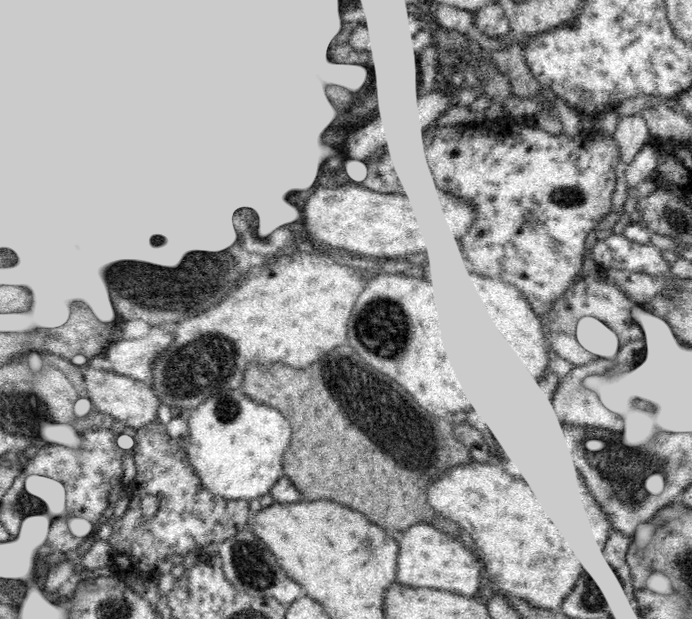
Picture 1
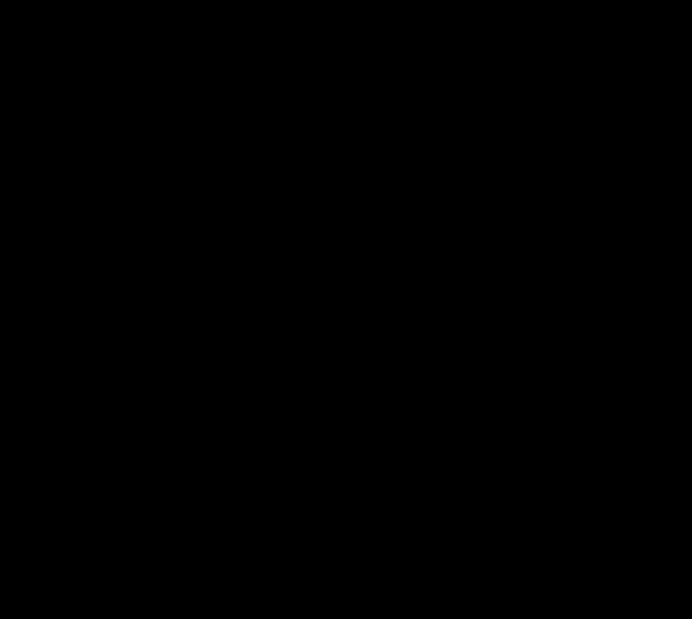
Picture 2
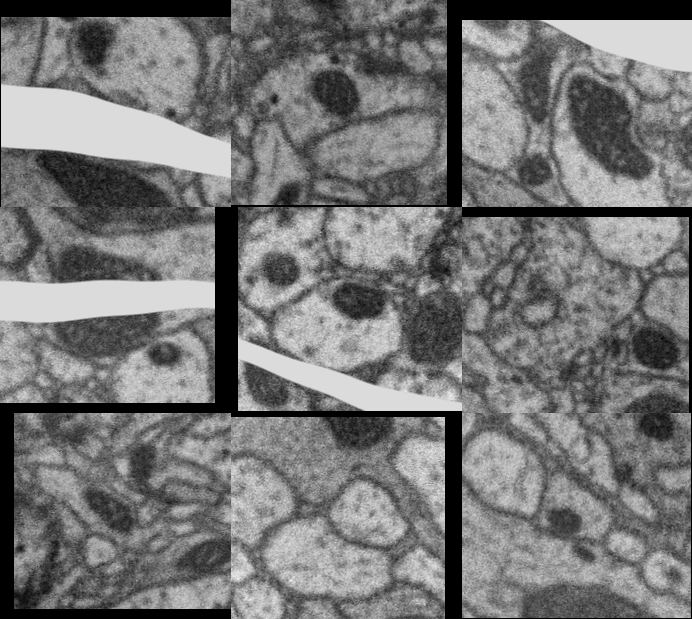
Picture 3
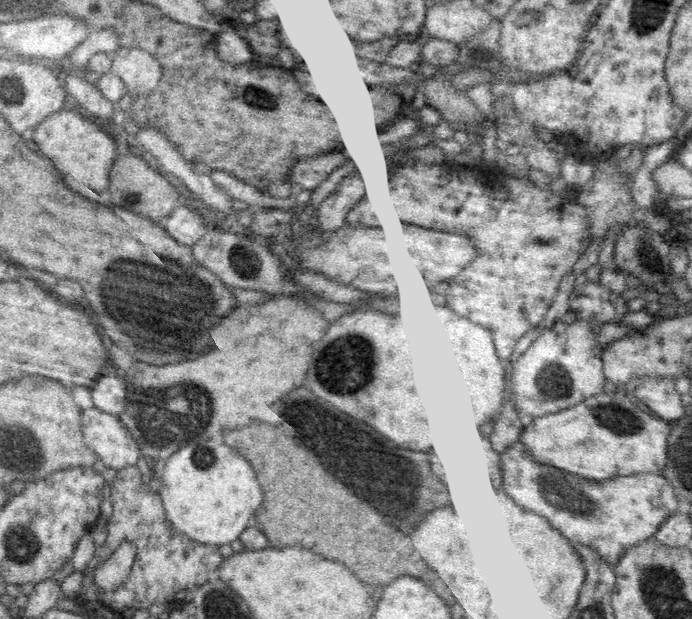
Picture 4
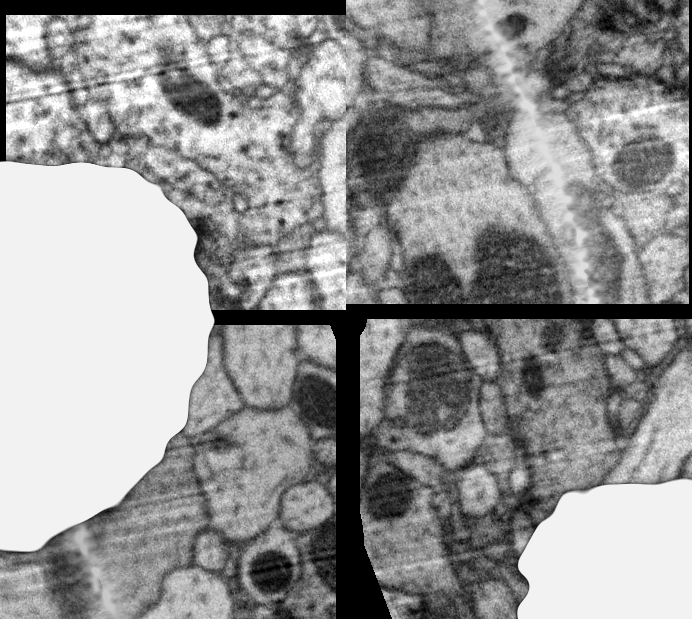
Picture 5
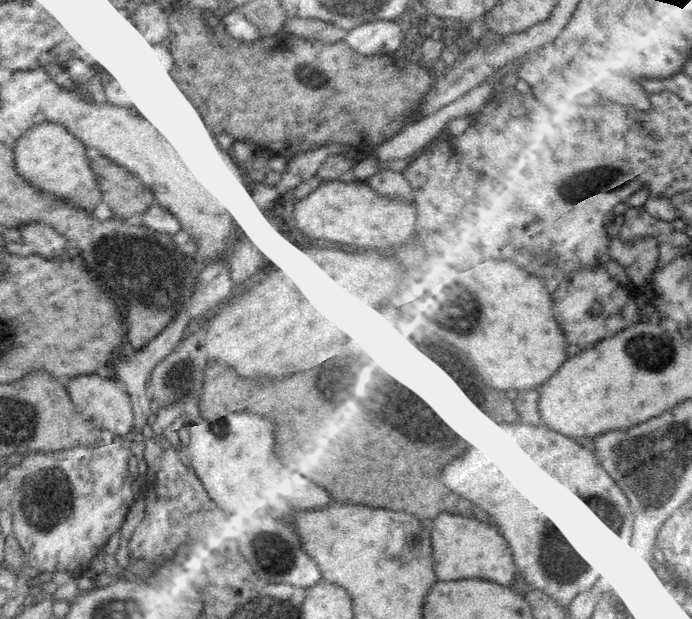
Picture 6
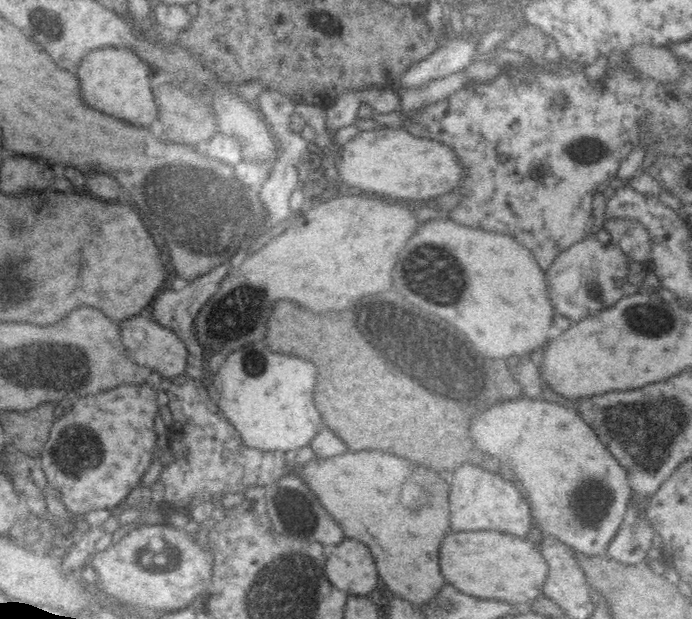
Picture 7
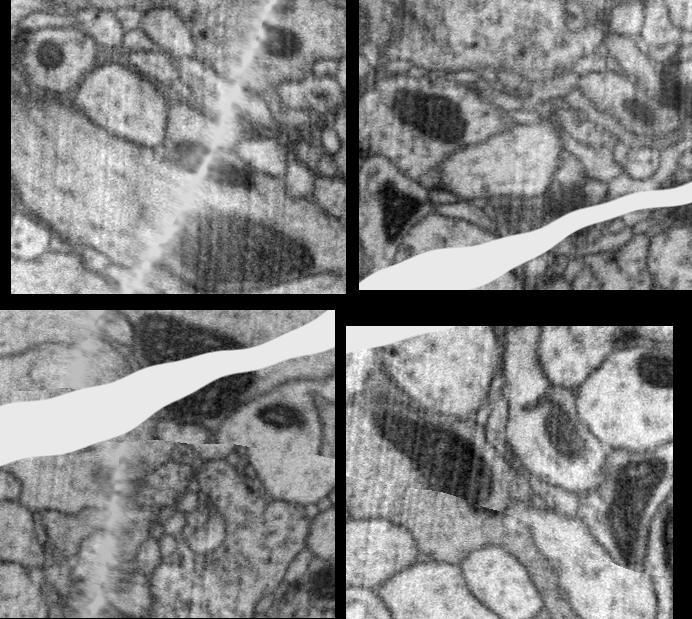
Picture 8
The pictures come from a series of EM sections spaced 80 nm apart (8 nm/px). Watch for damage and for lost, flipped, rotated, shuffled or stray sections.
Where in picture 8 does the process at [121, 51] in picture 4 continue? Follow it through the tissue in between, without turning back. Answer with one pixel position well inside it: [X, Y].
[164, 25]

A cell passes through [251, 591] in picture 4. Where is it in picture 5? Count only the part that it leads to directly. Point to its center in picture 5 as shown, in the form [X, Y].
[243, 465]

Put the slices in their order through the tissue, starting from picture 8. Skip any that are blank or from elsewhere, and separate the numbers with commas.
8, 3, 4, 1, 7, 6, 5

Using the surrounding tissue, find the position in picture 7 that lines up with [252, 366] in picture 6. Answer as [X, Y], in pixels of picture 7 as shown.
[313, 291]

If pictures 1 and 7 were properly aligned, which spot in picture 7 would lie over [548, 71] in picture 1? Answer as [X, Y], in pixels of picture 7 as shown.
[552, 26]

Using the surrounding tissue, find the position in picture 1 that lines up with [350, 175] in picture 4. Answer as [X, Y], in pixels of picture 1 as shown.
[355, 143]

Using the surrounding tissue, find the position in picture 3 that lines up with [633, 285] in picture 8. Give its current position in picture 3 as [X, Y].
[305, 252]

